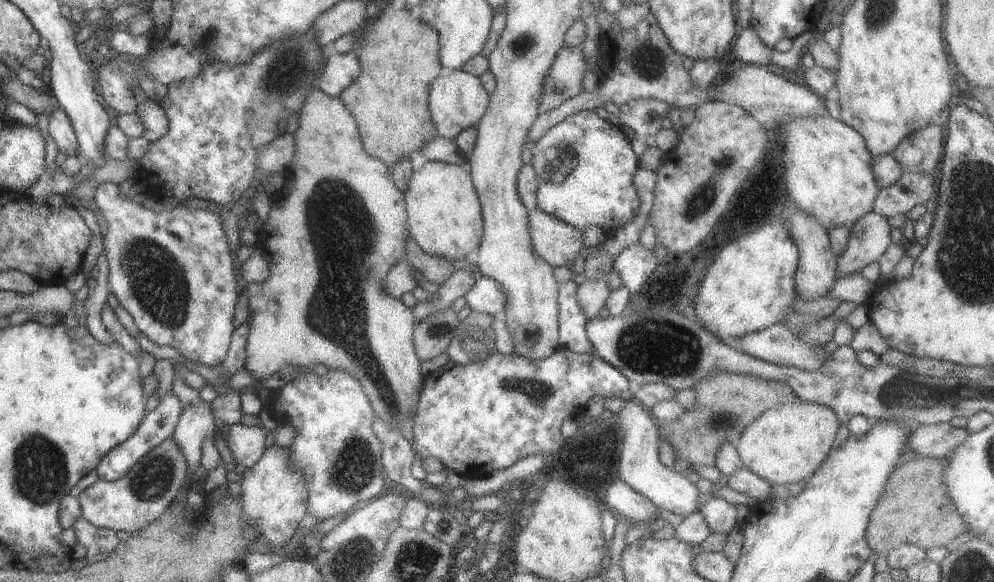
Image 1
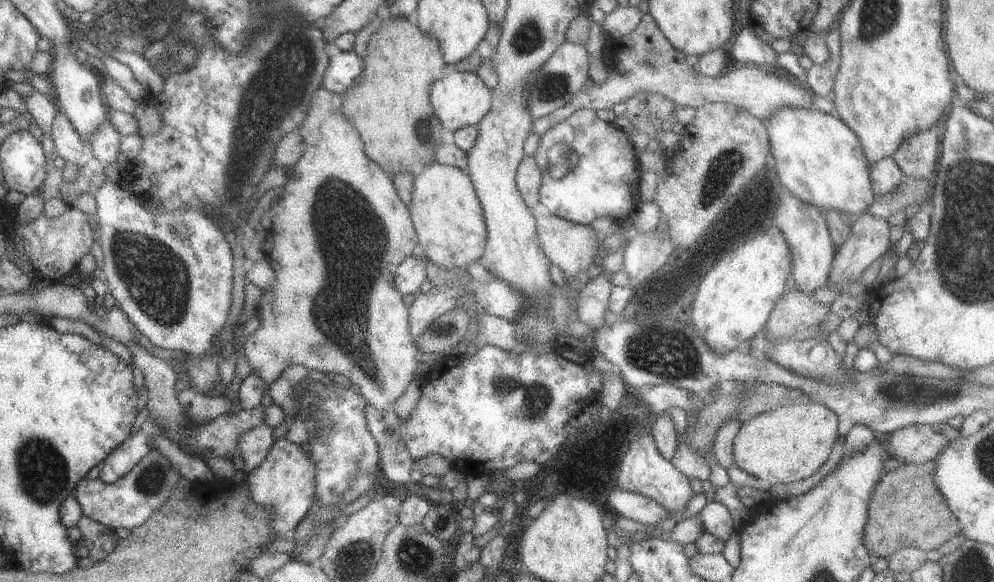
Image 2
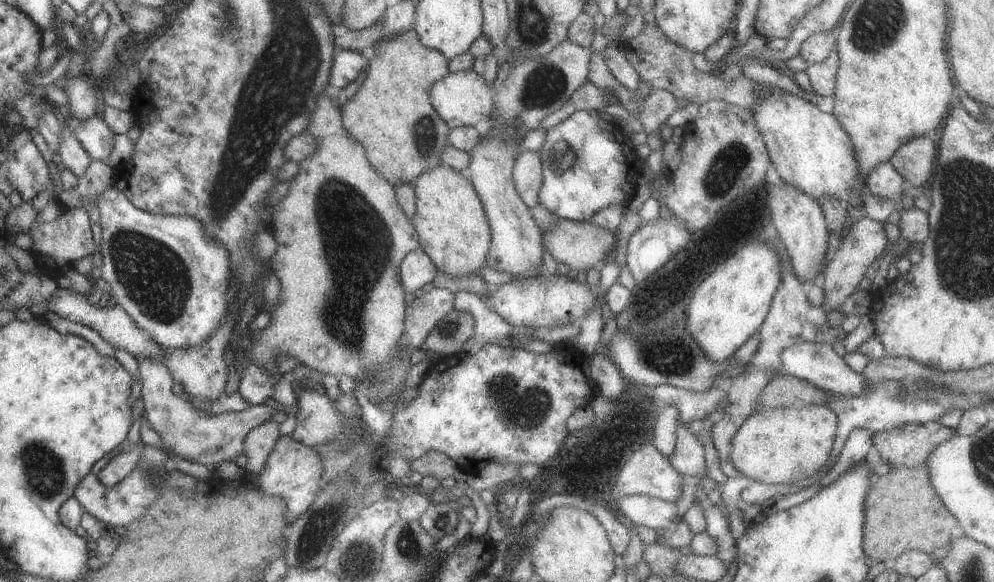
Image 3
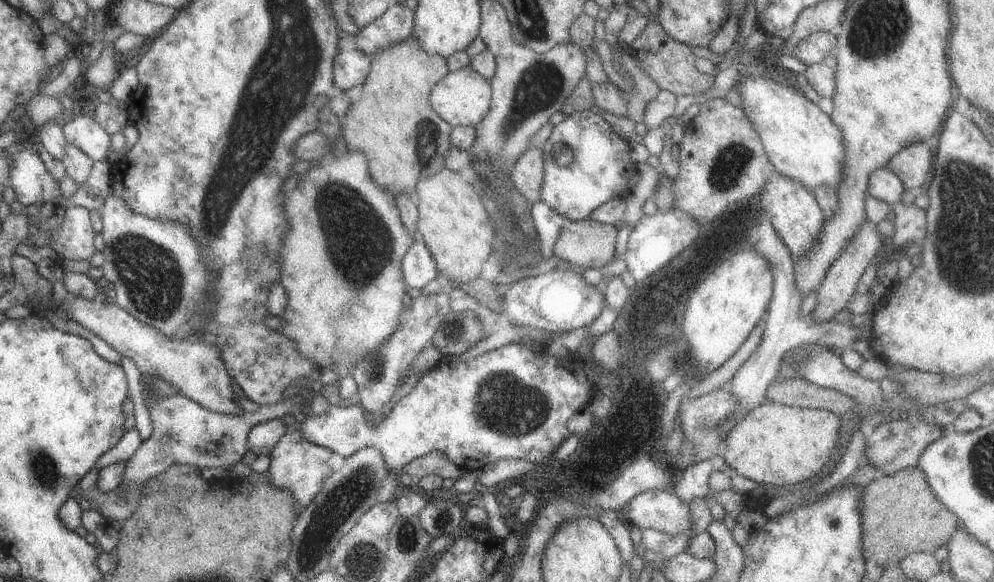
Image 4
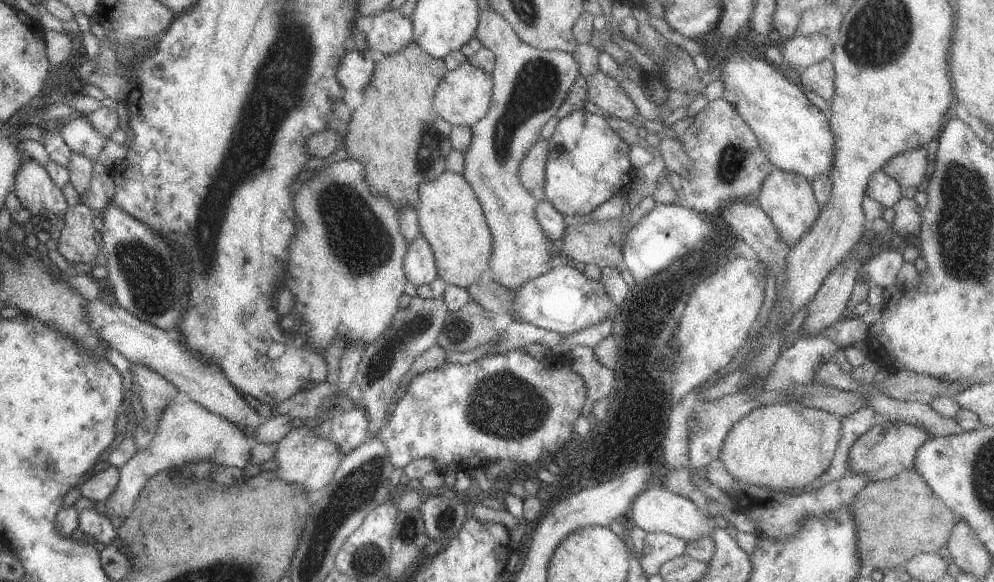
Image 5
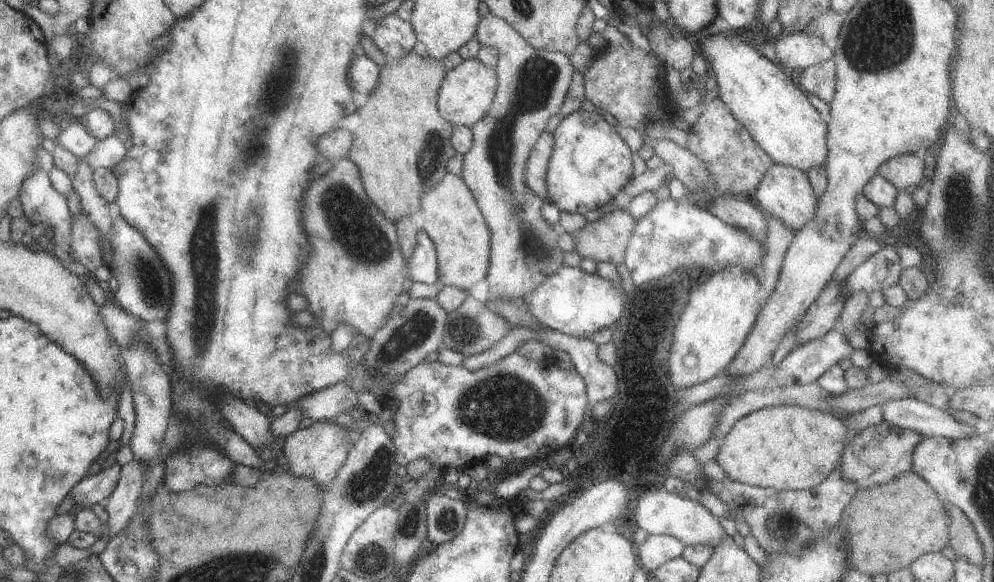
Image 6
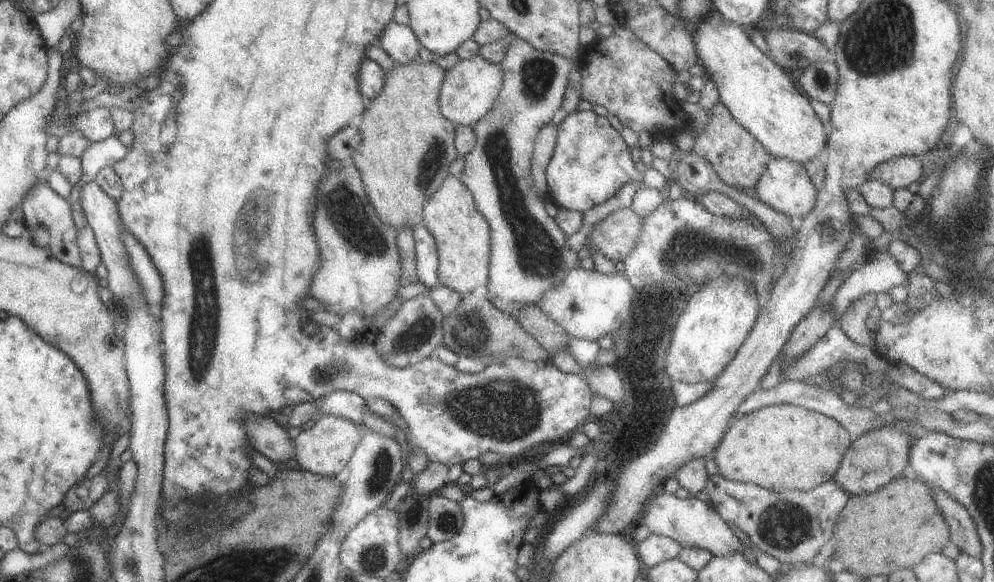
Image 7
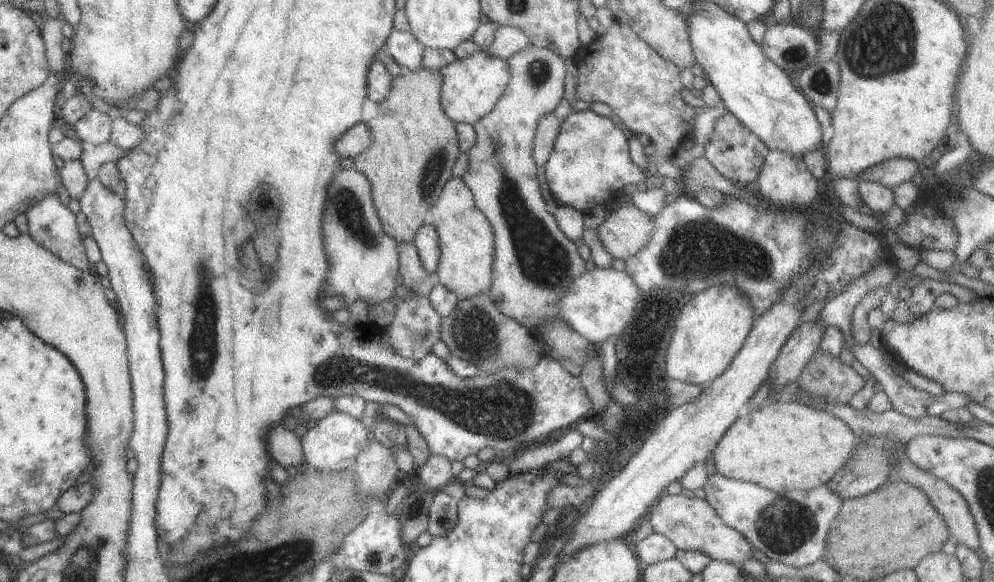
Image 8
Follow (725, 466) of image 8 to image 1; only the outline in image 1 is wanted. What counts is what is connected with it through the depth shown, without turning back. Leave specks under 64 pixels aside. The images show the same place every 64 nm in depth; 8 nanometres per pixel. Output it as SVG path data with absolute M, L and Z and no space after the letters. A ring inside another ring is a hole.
M811 401L780 404L760 414L742 432L735 448L745 469L770 485L796 484L822 465L833 449L840 425L829 407Z

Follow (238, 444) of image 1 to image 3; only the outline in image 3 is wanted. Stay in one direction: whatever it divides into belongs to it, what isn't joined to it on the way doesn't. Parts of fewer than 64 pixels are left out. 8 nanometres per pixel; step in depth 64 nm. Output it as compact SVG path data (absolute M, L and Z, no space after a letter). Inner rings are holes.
M270 419L248 432L244 439L243 452L248 458L244 467L246 474L258 474L264 468L268 455L272 452L276 441L281 437L279 429L280 424Z

